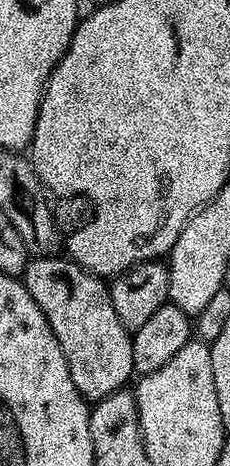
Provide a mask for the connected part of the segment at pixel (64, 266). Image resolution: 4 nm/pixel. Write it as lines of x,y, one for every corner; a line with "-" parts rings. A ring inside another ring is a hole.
61,255
33,257
25,266
23,280
27,291
31,291
31,299
39,303
39,311
43,311
55,339
59,339
63,359
67,359
67,371
71,371
71,383
75,383
79,395
83,395
90,403
96,403
114,393
116,389
126,388
130,384
129,377
134,376
131,359
133,338
130,330
125,329
123,323
119,323
119,315
115,315
109,285
102,278
88,273
80,265
76,265
71,259
66,259

